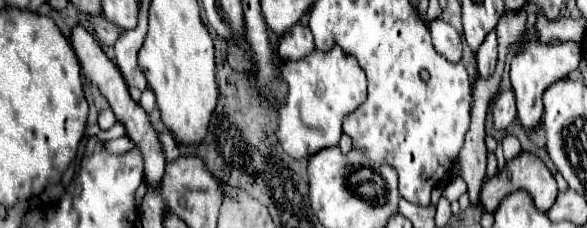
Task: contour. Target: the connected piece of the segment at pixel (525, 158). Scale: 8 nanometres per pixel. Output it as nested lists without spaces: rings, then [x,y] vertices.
[[[521,152],[519,156],[515,156],[513,160],[509,160],[509,162],[505,164],[505,168],[499,170],[493,178],[487,178],[487,180],[485,180],[485,184],[483,184],[483,188],[481,188],[481,204],[483,204],[483,208],[485,208],[487,212],[495,212],[497,206],[499,206],[499,202],[501,202],[507,194],[511,194],[511,192],[515,192],[515,190],[519,190],[519,188],[525,188],[525,190],[533,196],[535,206],[537,206],[537,210],[541,210],[541,212],[547,212],[549,206],[553,206],[553,202],[555,202],[555,198],[557,198],[557,182],[555,182],[555,178],[553,178],[553,174],[547,170],[547,166],[541,162],[541,158],[535,156],[535,154],[529,154],[529,152]]]

